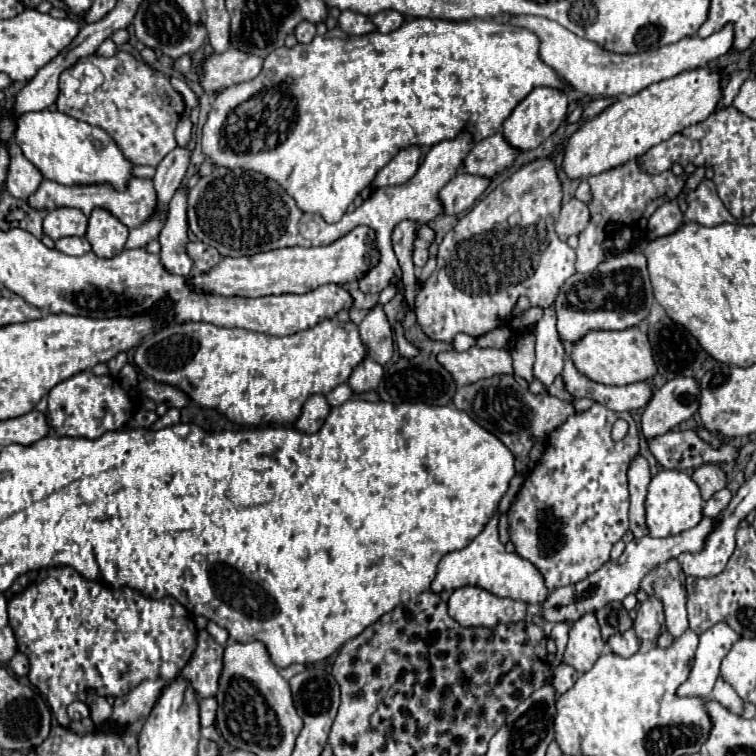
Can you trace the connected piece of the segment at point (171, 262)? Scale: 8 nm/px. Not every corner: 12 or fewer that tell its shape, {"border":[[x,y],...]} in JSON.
{"border":[[186,191],[170,201],[168,221],[158,237],[162,265],[190,275]]}

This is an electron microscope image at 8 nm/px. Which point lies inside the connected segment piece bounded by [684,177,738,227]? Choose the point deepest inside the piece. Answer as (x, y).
(704, 206)

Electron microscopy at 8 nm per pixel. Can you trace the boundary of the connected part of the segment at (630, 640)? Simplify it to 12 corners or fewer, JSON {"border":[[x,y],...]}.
{"border":[[634,629],[612,635],[610,649],[630,657],[638,653],[640,643]]}

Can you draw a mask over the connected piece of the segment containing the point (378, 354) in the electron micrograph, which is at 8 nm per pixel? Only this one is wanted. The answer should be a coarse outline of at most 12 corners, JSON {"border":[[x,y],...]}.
{"border":[[378,303],[358,327],[370,357],[386,365],[392,357],[392,329]]}

